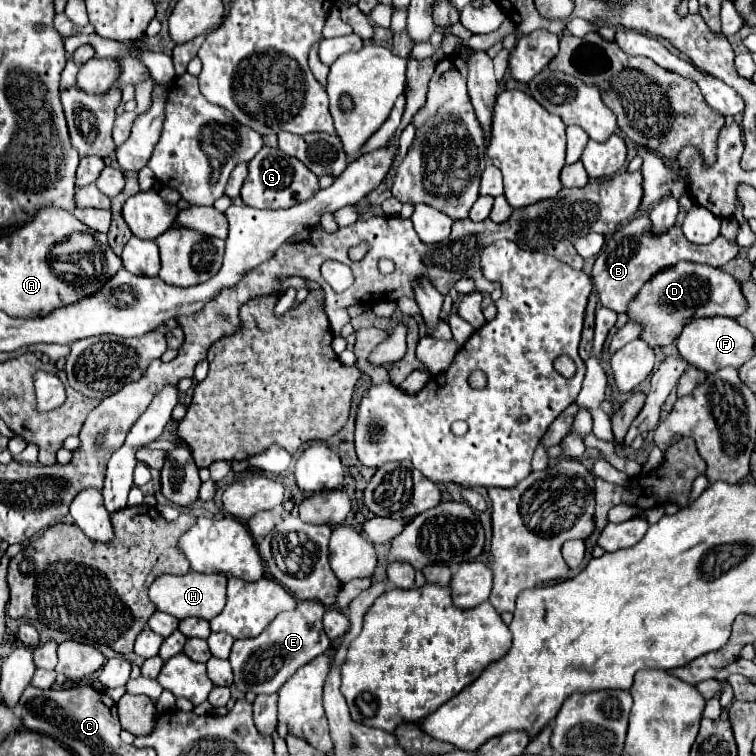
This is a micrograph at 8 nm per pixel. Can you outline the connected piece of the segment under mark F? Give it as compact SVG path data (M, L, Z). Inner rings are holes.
M731 317L693 319L677 337L677 351L691 367L697 367L705 373L715 373L723 367L739 369L745 361L749 361L749 357L753 357L753 335L745 327L737 325L737 321Z

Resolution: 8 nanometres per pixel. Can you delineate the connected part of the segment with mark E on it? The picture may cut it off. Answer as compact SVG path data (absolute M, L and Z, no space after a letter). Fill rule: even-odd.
M299 601L295 609L283 611L259 637L241 639L233 643L229 661L233 667L233 685L241 691L253 691L255 695L271 695L281 689L281 685L305 663L323 655L331 641L325 639L321 617L325 607L317 601Z

